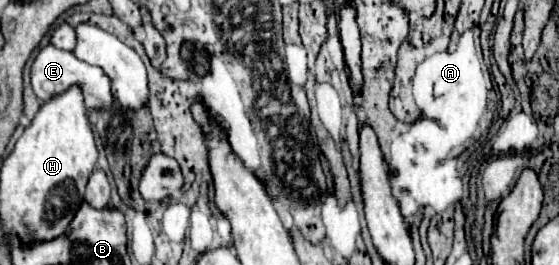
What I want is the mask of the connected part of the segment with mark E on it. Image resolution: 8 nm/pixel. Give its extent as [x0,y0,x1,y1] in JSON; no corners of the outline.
[31,44,113,110]

